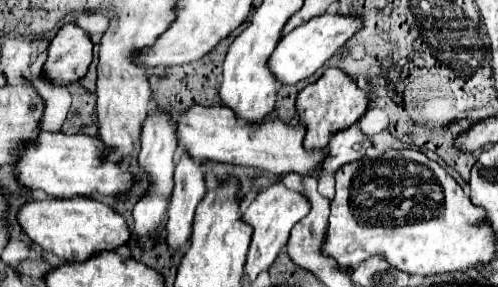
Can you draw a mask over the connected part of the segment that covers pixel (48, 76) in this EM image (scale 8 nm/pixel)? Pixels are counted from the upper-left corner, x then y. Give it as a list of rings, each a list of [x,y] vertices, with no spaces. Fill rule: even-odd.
[[[73,24],[63,26],[47,48],[43,76],[47,84],[69,86],[83,78],[93,58],[93,44],[89,36]]]

